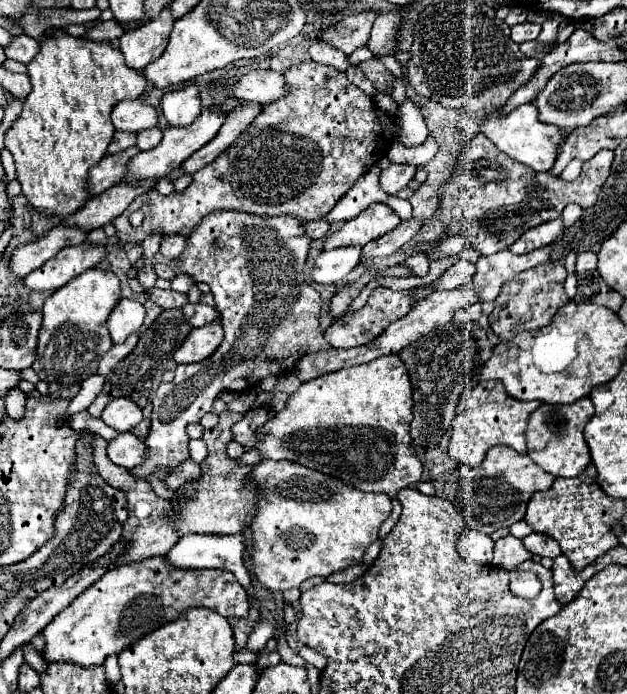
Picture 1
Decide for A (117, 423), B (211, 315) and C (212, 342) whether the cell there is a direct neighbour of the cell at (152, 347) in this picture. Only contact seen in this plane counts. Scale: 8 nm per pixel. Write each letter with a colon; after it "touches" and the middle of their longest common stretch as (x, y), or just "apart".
A: touches (110, 402)
B: touches (186, 319)
C: touches (183, 342)

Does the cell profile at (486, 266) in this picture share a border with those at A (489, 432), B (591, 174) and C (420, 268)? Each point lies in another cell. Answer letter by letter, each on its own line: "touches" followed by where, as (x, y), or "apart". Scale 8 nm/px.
A: apart
B: touches (495, 252)
C: apart

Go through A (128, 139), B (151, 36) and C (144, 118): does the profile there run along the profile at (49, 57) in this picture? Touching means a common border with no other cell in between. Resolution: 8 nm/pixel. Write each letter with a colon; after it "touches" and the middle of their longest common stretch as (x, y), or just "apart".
A: touches (110, 141)
B: touches (124, 60)
C: touches (114, 107)

